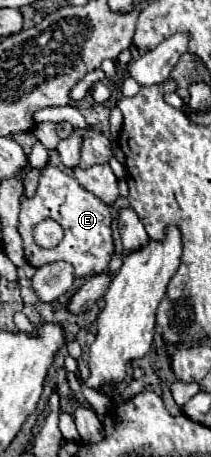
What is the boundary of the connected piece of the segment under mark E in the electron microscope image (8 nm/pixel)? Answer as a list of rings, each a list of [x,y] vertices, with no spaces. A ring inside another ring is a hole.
[[[47,164],[41,170],[39,176],[39,186],[35,190],[33,198],[21,198],[21,214],[19,214],[19,226],[17,226],[21,238],[23,238],[23,248],[25,248],[25,258],[31,266],[41,268],[51,262],[69,262],[73,266],[75,278],[85,278],[91,274],[101,274],[109,266],[109,260],[113,256],[113,240],[111,240],[111,212],[105,202],[101,202],[95,194],[85,190],[73,176],[65,174],[57,166]],[[43,220],[55,220],[65,236],[55,248],[41,248],[35,242],[35,226]]]

